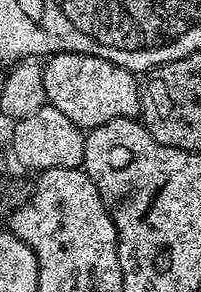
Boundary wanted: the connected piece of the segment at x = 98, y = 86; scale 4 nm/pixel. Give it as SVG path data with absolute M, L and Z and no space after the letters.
M63 51L51 56L44 63L44 80L46 81L46 97L54 109L66 113L74 125L81 129L91 129L98 125L106 125L106 121L115 119L135 119L140 115L140 83L137 76L114 61L106 61L97 55Z

